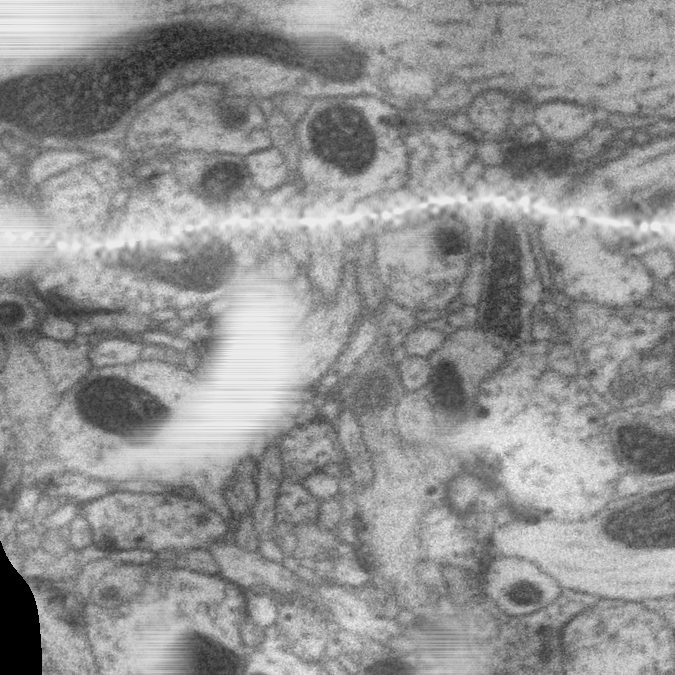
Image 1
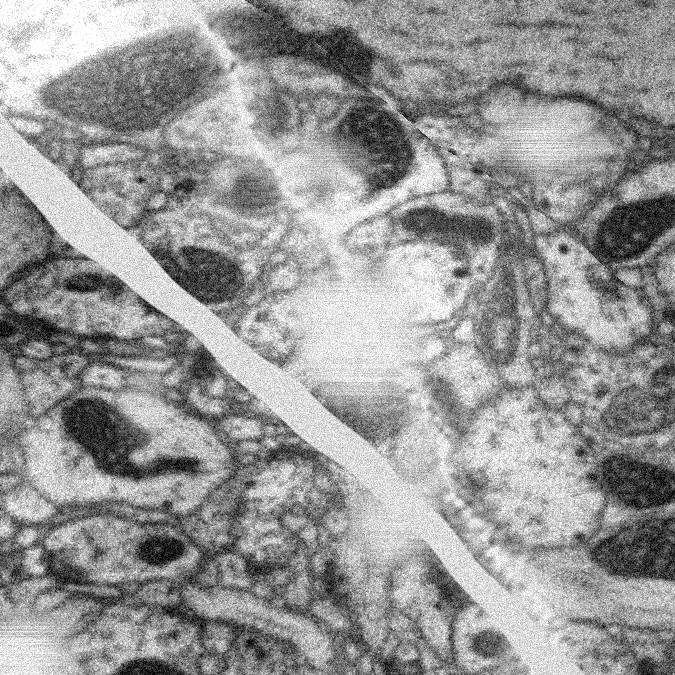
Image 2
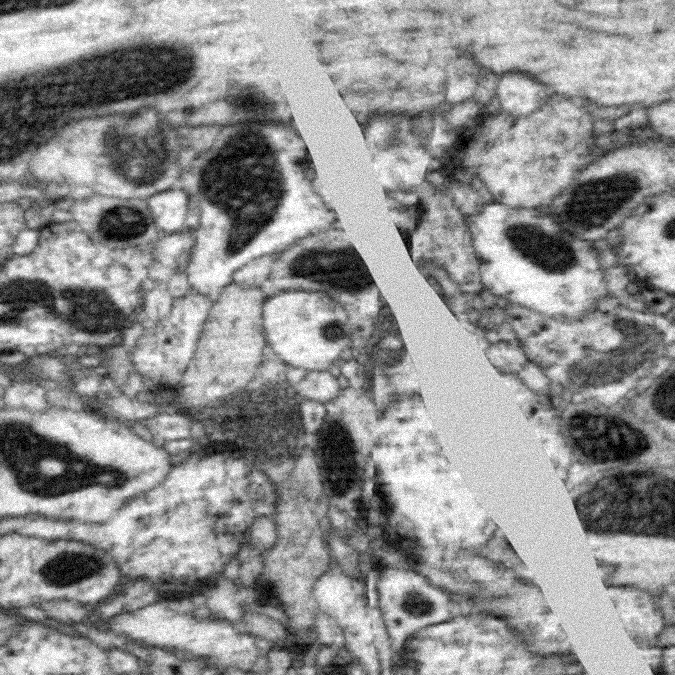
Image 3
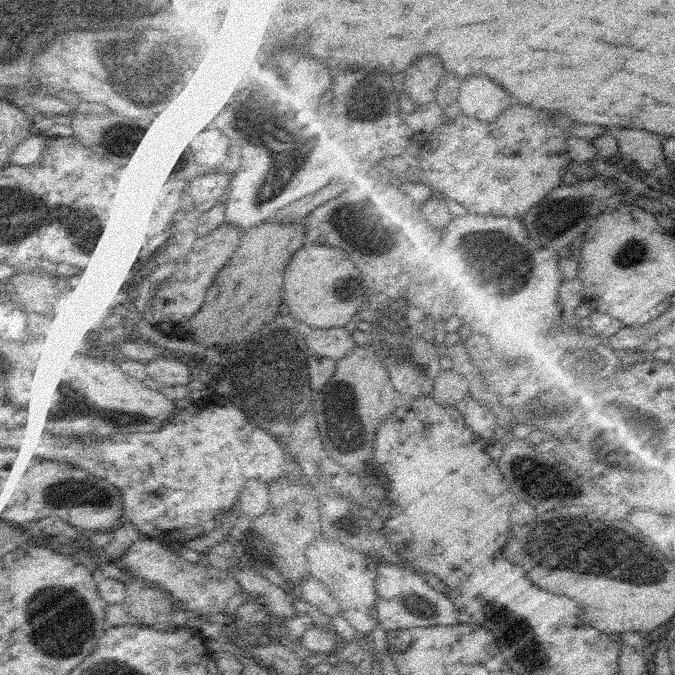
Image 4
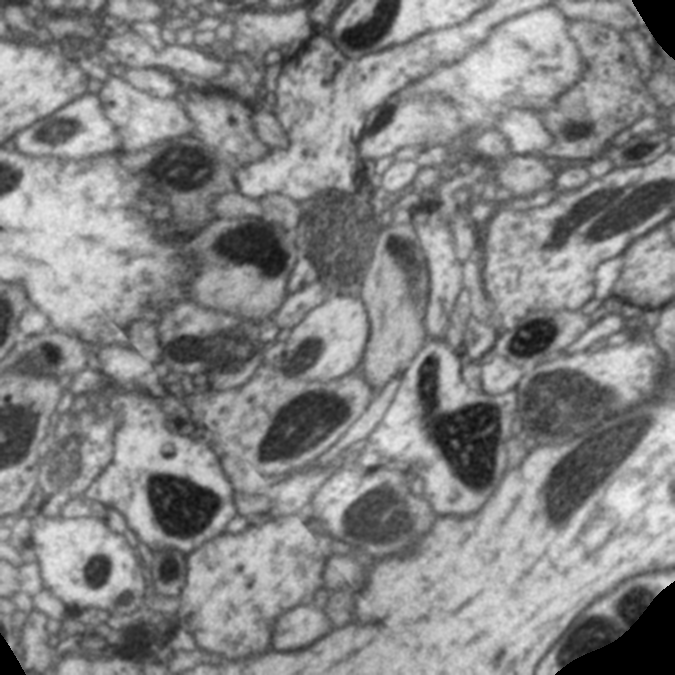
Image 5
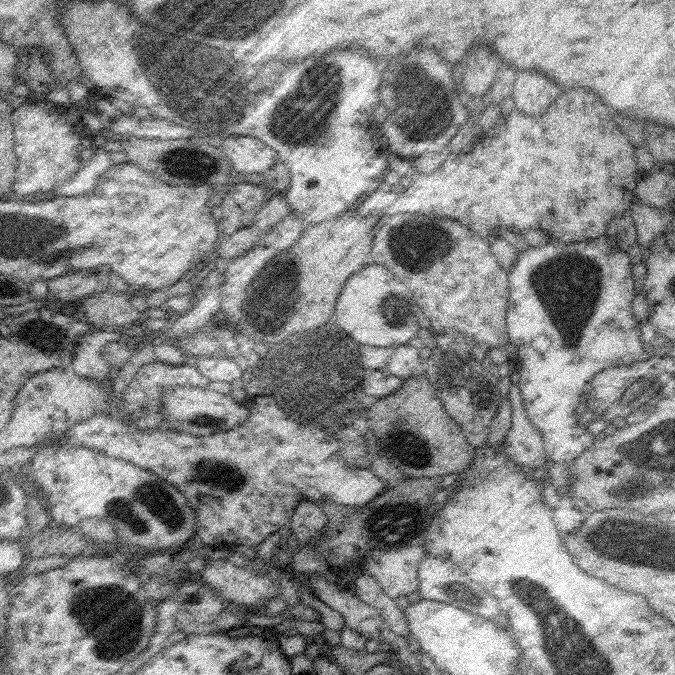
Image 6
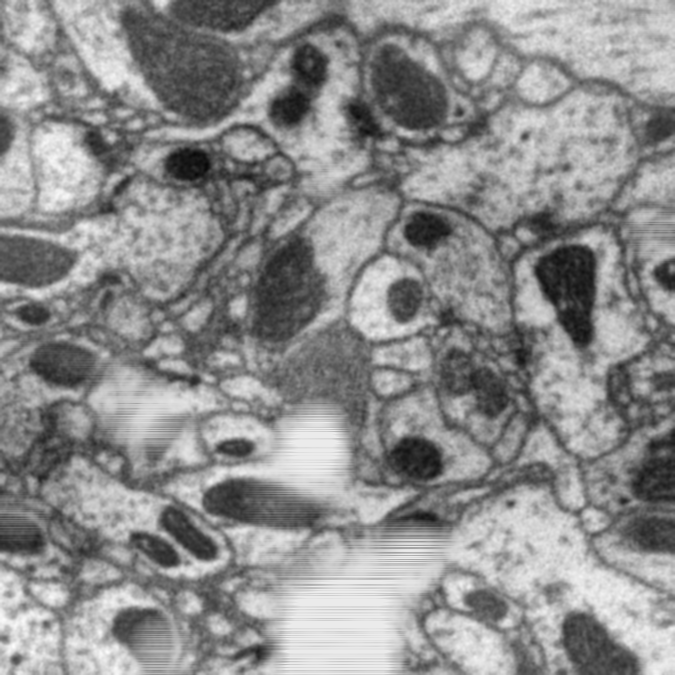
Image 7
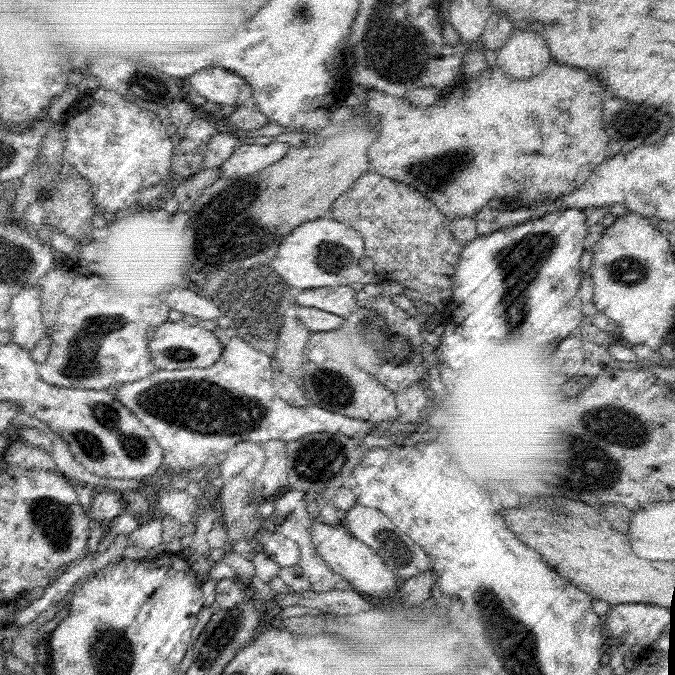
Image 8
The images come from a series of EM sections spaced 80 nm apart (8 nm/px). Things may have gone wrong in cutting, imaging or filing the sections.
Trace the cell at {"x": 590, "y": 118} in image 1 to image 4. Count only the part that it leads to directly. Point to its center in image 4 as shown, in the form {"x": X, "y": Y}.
{"x": 482, "y": 99}

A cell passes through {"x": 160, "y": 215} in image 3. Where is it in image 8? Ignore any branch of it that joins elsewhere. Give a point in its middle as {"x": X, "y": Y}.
{"x": 216, "y": 85}

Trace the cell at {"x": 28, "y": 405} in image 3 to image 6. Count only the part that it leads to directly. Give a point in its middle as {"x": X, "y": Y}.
{"x": 89, "y": 363}

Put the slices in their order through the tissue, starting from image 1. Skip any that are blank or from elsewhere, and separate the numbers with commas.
1, 2, 3, 4, 5, 6, 7, 8

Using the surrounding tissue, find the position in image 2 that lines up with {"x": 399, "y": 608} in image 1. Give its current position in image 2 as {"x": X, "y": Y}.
{"x": 361, "y": 647}

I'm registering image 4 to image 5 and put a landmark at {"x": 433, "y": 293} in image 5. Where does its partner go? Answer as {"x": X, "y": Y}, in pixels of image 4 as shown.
{"x": 220, "y": 254}

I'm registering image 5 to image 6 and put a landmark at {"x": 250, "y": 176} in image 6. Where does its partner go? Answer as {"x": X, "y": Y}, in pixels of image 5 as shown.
{"x": 489, "y": 361}

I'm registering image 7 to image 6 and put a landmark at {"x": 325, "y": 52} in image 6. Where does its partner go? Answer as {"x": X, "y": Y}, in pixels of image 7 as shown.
{"x": 309, "y": 43}

